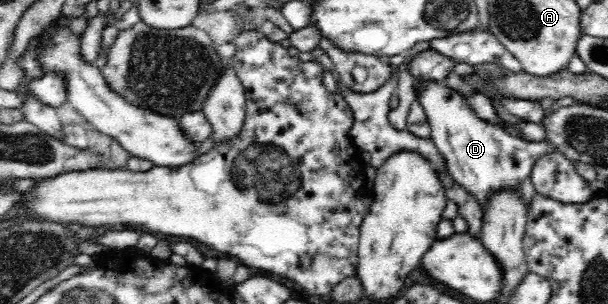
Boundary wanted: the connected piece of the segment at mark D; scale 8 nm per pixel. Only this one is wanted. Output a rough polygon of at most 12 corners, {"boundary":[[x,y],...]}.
{"boundary":[[414,80],[447,174],[484,208],[520,193],[545,141],[478,118],[461,93]]}

